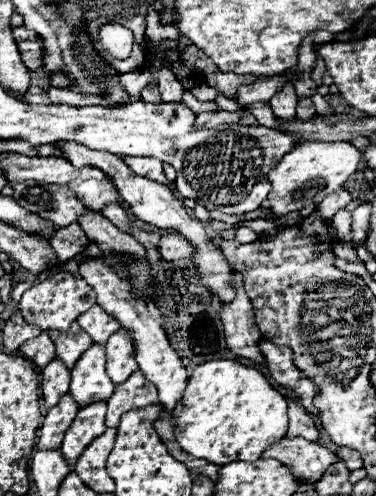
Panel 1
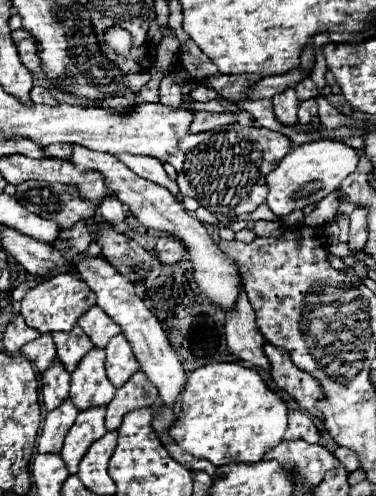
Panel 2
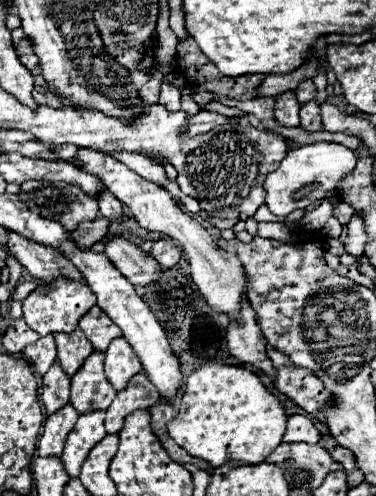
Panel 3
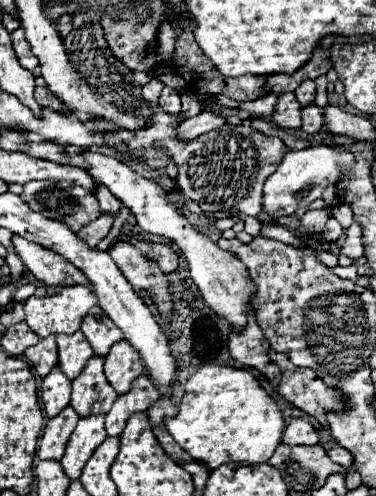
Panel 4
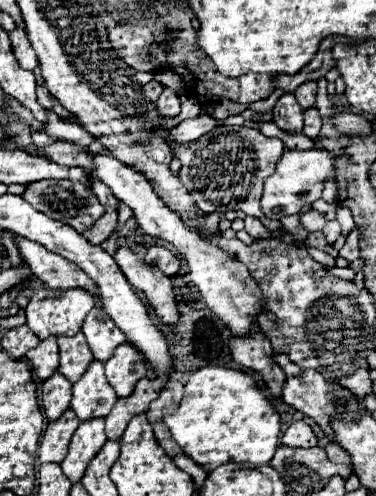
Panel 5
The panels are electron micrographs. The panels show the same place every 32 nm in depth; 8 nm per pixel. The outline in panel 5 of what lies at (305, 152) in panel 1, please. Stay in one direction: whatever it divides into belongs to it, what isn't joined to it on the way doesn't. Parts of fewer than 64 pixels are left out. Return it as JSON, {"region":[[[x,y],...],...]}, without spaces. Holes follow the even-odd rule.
{"region":[[[320,148],[306,150],[306,152],[296,152],[296,150],[286,150],[282,154],[282,160],[278,160],[278,168],[272,176],[264,180],[264,192],[262,192],[262,214],[266,218],[284,218],[290,214],[300,214],[300,210],[314,200],[320,198],[324,180],[334,176],[334,156],[332,152],[324,152]]]}

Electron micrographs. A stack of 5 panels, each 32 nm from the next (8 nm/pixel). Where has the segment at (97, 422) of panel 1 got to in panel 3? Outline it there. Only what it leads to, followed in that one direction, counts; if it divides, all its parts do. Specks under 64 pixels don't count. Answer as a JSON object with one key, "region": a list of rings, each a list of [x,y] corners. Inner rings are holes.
{"region":[[[90,412],[78,418],[74,430],[68,434],[66,448],[62,454],[64,470],[70,478],[76,478],[80,474],[80,468],[84,460],[88,458],[88,452],[106,436],[104,428],[104,412]]]}

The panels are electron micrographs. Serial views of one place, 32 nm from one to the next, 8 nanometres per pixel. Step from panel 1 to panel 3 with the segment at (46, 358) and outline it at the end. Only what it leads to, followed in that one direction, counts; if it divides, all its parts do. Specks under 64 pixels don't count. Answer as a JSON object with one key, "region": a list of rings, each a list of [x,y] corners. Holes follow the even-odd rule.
{"region":[[[44,336],[36,344],[26,346],[22,356],[34,366],[34,370],[38,374],[44,376],[44,372],[48,372],[48,368],[56,362],[56,342],[54,342],[54,336]]]}

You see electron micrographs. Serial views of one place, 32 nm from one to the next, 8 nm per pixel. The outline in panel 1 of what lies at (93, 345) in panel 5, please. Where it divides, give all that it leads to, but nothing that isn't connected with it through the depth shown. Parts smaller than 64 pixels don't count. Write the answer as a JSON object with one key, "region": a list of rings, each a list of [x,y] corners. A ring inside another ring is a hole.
{"region":[[[94,304],[82,316],[78,316],[78,324],[84,328],[86,334],[90,334],[90,338],[96,344],[106,344],[108,336],[112,336],[112,332],[120,328],[120,324],[110,314],[106,314],[98,304]]]}

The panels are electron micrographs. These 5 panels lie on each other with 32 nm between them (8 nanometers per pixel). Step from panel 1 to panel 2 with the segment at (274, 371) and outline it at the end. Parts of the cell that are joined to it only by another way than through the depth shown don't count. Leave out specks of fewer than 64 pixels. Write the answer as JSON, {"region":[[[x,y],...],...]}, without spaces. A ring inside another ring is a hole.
{"region":[[[266,344],[264,354],[272,362],[272,380],[276,382],[276,386],[290,394],[306,412],[316,414],[316,400],[324,396],[320,382],[314,376],[308,376],[308,372],[296,368],[286,350]]]}

